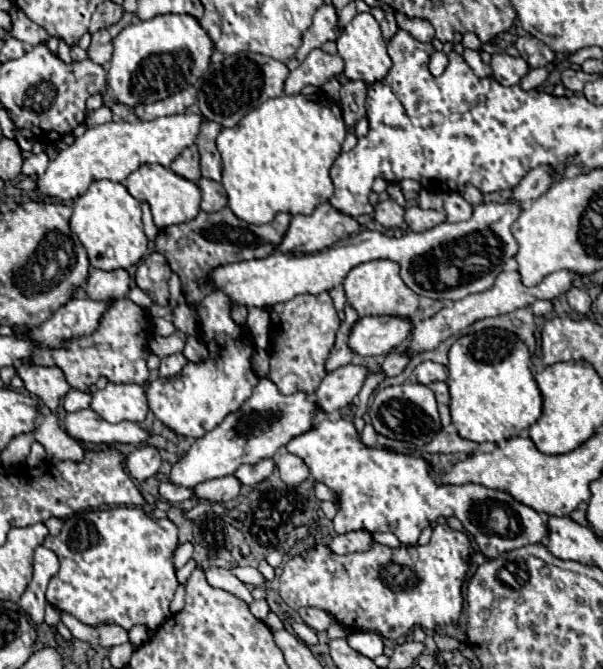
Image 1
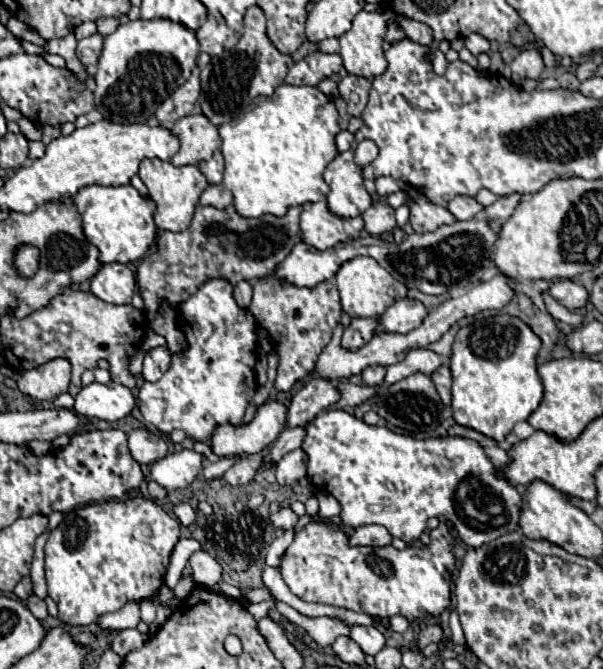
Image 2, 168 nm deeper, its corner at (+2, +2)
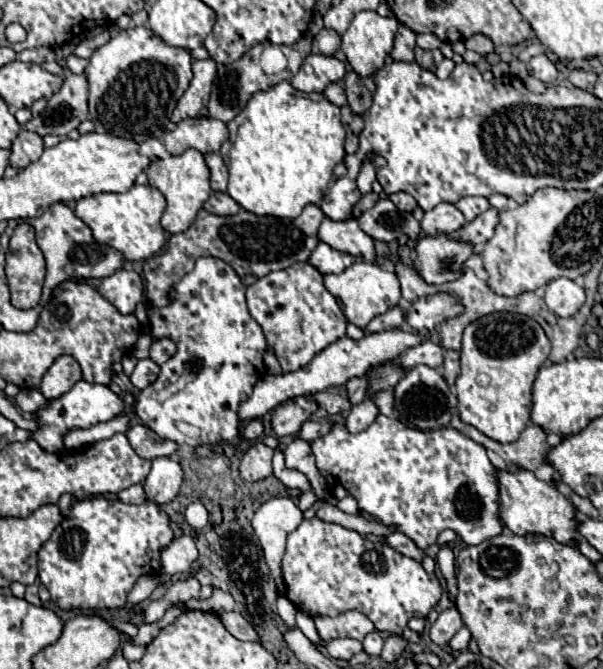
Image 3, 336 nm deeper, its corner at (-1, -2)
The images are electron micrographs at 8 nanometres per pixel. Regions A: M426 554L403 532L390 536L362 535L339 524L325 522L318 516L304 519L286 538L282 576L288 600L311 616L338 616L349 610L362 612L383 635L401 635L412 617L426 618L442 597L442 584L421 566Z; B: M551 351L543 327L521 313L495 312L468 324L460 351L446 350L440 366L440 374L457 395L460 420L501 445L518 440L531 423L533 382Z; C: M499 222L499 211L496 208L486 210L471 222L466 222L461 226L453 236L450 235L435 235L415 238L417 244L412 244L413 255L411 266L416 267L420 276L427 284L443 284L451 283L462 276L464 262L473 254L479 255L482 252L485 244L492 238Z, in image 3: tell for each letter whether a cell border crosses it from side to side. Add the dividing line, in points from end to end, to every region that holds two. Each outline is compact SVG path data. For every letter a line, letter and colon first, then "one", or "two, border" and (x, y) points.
A: two, border (384, 537), (383, 540), (390, 547), (408, 557), (416, 559), (419, 563)
B: two, border (460, 351), (459, 374), (453, 387)
C: two, border (453, 236), (468, 243), (475, 253)

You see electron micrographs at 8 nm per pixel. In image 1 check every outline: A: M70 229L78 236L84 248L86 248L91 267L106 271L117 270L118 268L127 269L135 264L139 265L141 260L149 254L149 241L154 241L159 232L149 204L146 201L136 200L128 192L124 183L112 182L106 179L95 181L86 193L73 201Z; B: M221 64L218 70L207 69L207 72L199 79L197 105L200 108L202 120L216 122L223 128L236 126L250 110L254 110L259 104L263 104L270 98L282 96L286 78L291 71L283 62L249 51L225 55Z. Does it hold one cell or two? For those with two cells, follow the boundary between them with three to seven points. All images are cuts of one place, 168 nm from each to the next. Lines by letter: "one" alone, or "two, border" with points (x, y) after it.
A: two, border (141, 201), (139, 206), (142, 215), (143, 231), (149, 240)
B: one

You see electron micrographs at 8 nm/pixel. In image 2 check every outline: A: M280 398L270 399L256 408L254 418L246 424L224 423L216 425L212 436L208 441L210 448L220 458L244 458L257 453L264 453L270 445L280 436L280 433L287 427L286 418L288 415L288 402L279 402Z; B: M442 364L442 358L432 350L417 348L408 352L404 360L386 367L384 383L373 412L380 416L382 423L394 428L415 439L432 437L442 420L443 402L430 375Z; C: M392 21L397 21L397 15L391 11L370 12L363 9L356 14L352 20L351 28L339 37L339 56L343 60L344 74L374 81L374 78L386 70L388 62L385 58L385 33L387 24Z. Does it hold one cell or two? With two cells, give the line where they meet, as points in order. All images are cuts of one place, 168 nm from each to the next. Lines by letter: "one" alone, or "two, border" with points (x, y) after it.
A: one
B: two, border (429, 377), (424, 373), (417, 372), (382, 388)
C: one

